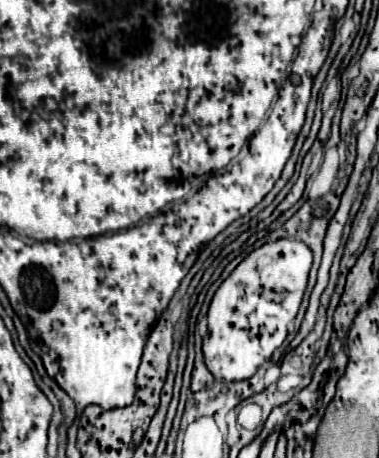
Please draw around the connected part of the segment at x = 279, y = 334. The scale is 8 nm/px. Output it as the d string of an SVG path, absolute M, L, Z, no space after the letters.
M277 239L251 251L221 283L207 313L209 335L203 341L205 363L215 379L247 379L281 347L307 289L311 261L313 253L303 241Z

